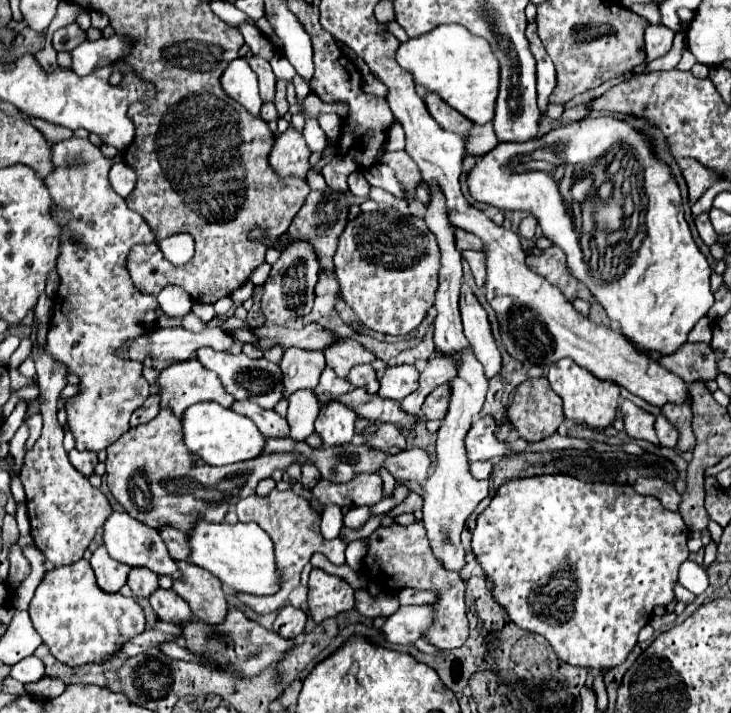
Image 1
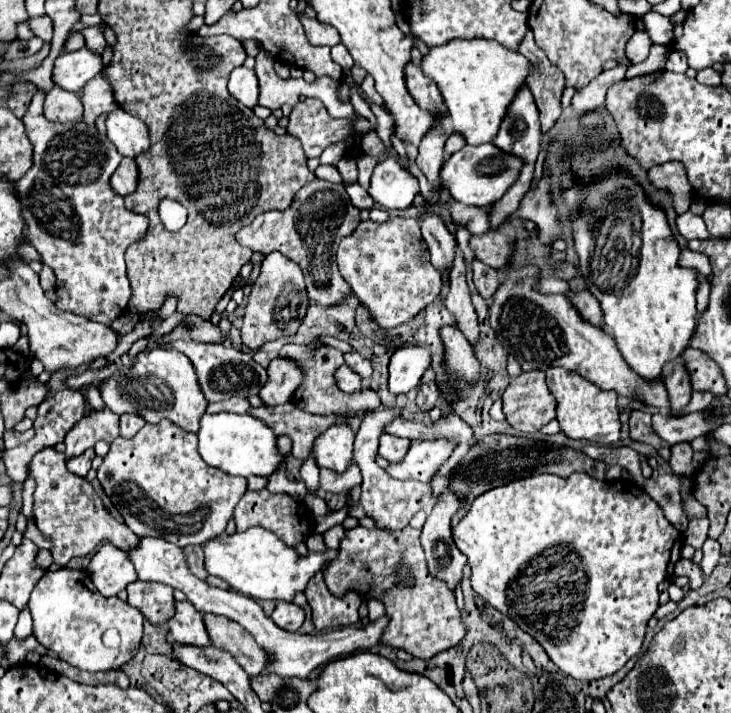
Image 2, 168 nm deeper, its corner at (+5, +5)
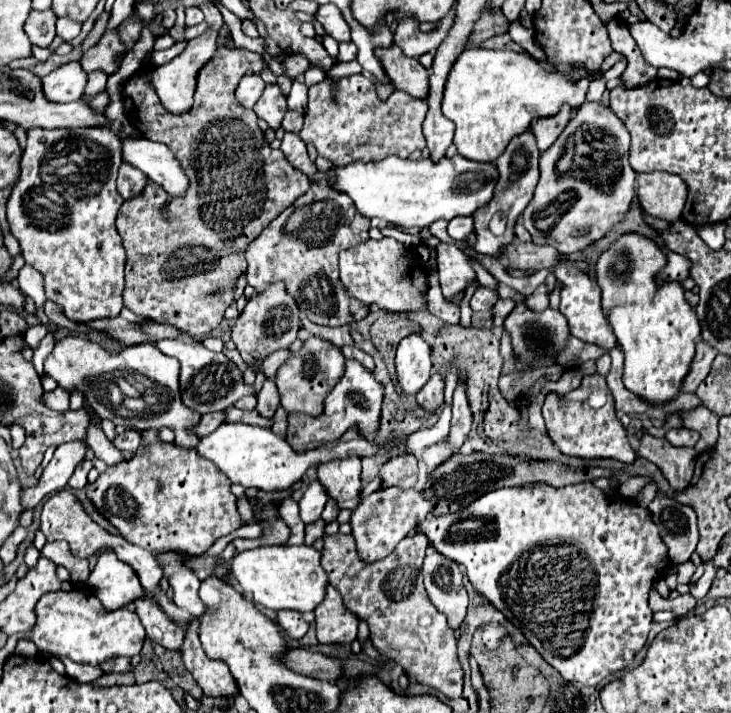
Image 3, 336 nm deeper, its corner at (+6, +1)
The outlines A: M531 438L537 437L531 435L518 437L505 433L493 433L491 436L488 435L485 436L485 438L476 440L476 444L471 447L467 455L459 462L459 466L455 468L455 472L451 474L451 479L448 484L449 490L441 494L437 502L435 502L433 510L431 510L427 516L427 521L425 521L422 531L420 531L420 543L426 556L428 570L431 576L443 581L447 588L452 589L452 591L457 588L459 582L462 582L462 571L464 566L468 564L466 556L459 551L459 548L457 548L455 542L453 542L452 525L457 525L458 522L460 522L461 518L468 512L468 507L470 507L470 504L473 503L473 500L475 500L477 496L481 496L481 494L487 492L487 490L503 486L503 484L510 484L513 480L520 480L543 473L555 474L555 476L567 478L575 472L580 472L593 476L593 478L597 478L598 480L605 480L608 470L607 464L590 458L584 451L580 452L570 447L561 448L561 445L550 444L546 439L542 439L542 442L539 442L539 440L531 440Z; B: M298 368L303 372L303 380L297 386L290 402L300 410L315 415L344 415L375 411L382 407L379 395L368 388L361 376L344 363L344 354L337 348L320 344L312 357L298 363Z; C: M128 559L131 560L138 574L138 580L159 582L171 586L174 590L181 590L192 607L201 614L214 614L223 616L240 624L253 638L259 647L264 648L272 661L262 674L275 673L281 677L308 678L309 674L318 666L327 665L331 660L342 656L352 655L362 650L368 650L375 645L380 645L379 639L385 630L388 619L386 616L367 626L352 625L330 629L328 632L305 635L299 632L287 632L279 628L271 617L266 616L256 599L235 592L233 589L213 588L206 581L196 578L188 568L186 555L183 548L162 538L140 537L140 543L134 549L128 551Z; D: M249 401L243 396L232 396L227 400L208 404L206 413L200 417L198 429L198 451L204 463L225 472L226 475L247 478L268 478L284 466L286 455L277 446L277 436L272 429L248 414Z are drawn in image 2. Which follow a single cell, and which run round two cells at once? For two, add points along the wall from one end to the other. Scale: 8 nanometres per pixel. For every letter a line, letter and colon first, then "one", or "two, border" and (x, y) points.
A: two, border (449, 489), (464, 501), (464, 506), (452, 517), (452, 524)
B: two, border (343, 362), (335, 373), (337, 386), (346, 393), (350, 393), (362, 389), (365, 385)
C: one
D: two, border (206, 413), (218, 411), (247, 413)

